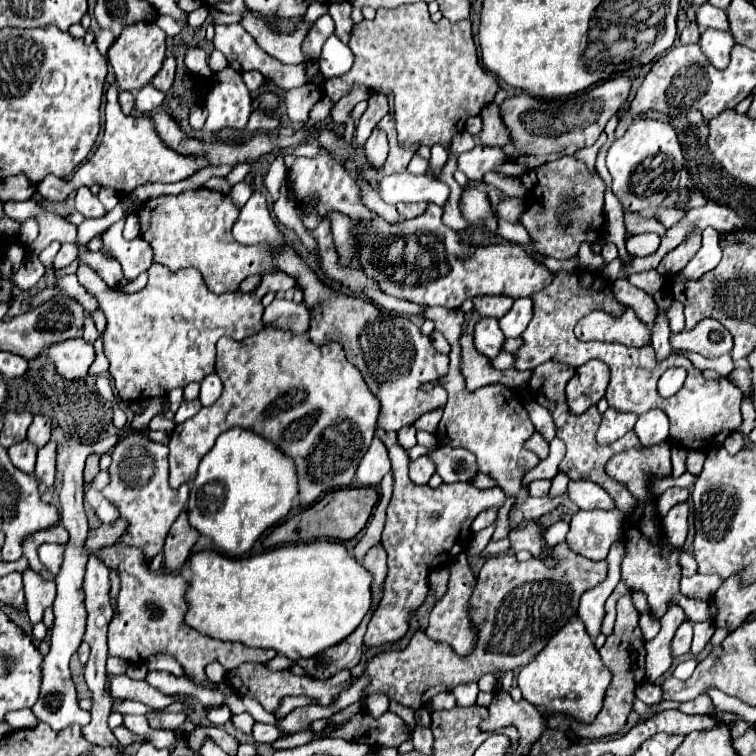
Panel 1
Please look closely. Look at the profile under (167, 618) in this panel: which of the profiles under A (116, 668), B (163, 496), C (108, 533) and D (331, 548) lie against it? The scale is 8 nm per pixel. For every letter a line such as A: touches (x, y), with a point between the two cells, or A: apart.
A: touches (119, 657)
B: touches (136, 547)
C: touches (105, 545)
D: touches (211, 637)

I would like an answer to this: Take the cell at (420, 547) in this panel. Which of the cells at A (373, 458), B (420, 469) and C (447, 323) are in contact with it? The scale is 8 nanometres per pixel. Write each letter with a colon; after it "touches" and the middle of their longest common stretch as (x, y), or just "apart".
A: touches (386, 449)
B: touches (411, 479)
C: touches (502, 490)

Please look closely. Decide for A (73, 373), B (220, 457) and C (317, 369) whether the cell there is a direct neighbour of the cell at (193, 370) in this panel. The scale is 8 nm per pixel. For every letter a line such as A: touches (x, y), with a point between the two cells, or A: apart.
A: touches (85, 340)
B: apart
C: touches (215, 348)

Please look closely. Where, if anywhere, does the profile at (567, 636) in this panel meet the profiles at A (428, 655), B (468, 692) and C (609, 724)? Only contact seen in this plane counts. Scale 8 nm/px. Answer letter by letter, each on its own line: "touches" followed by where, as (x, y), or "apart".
A: touches (546, 642)
B: apart
C: touches (604, 692)

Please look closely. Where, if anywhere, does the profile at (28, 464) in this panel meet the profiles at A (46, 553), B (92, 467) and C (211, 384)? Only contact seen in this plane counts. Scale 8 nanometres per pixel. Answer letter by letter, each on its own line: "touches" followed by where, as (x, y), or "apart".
A: apart
B: apart
C: apart

